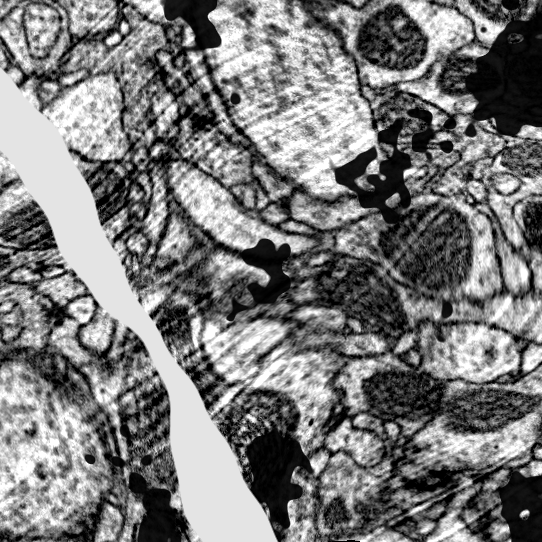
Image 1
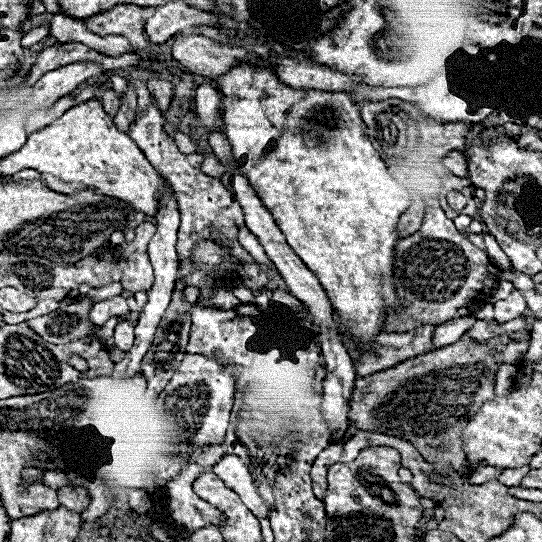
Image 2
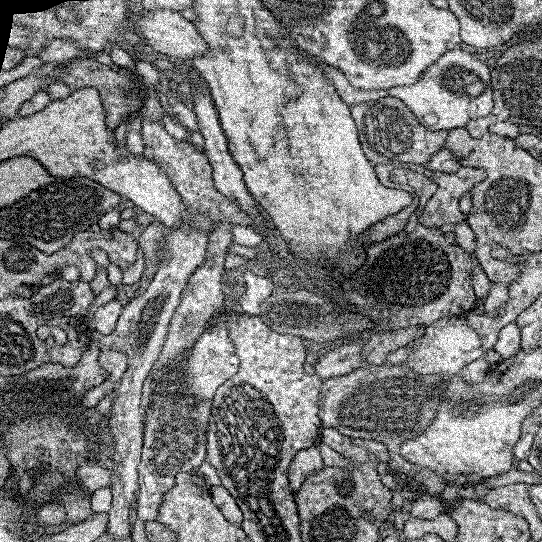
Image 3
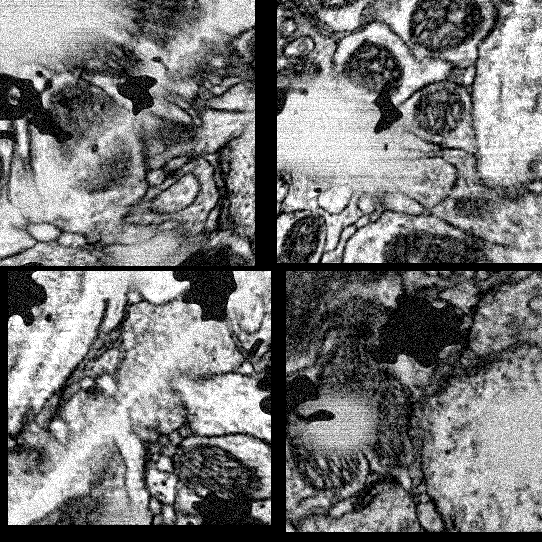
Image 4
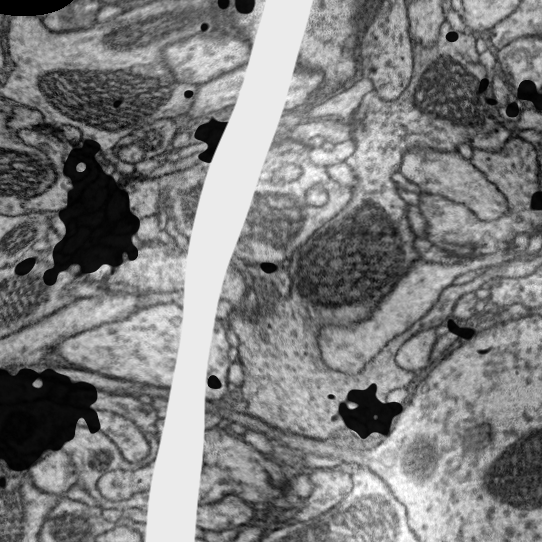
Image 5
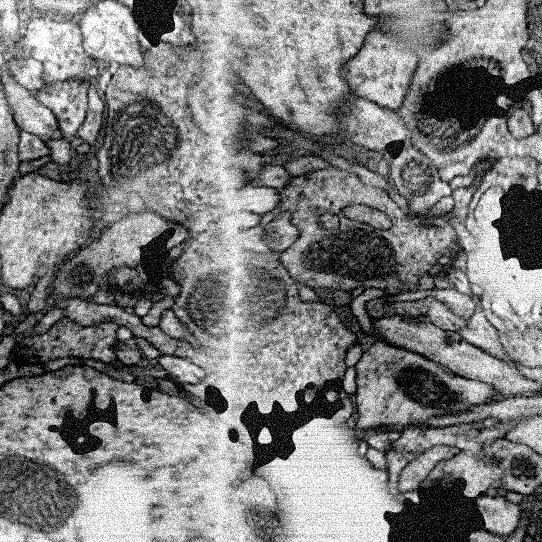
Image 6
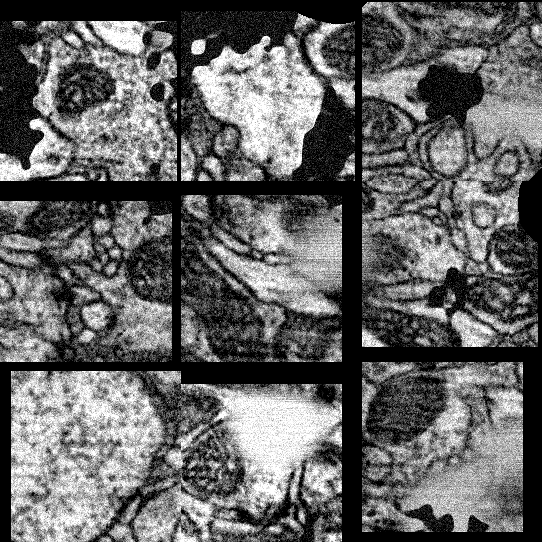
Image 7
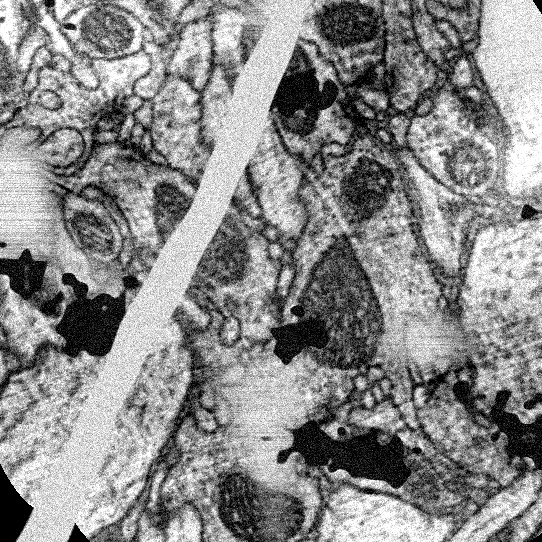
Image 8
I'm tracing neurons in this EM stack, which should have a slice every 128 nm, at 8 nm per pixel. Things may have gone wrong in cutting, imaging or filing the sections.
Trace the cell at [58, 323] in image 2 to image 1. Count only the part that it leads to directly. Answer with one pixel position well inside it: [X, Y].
[63, 289]

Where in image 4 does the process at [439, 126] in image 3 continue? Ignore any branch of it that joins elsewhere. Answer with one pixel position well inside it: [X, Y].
[370, 66]

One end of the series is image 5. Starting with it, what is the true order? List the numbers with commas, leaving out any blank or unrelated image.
5, 6, 8, 7, 4, 1, 3, 2

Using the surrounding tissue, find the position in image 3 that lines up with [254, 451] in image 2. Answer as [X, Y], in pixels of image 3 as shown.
[231, 443]

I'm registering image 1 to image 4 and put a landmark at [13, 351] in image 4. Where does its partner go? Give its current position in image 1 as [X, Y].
[295, 100]

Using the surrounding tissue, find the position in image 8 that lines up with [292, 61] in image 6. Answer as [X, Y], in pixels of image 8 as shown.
[129, 414]

